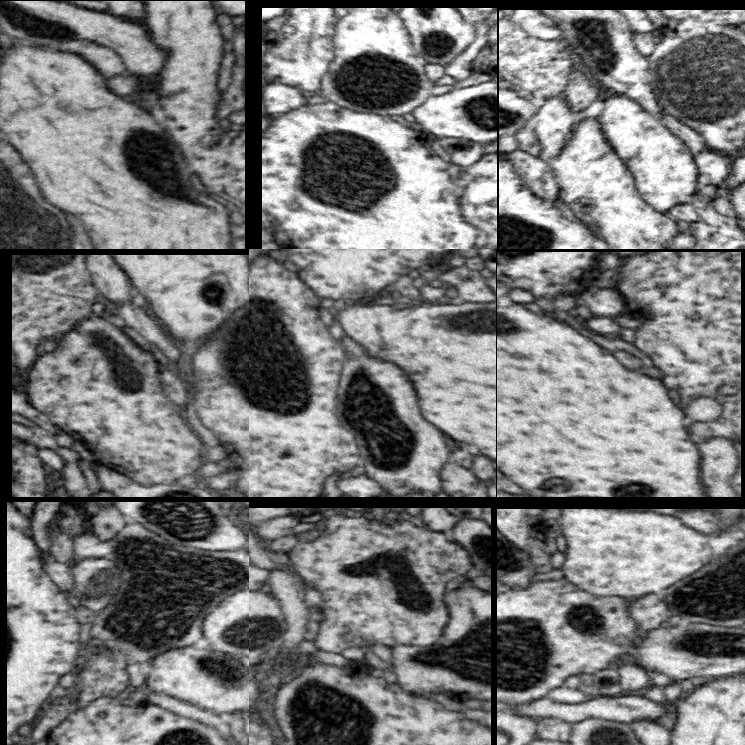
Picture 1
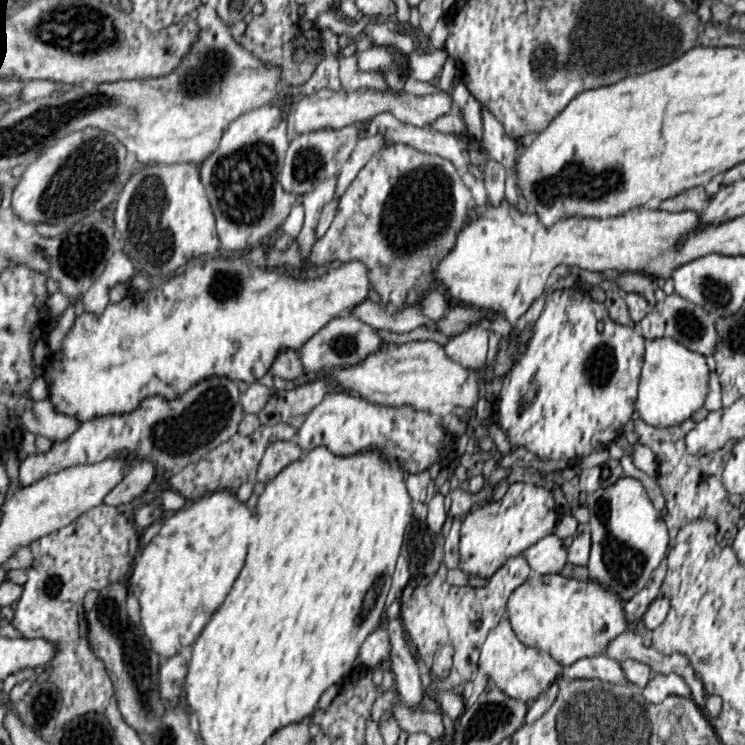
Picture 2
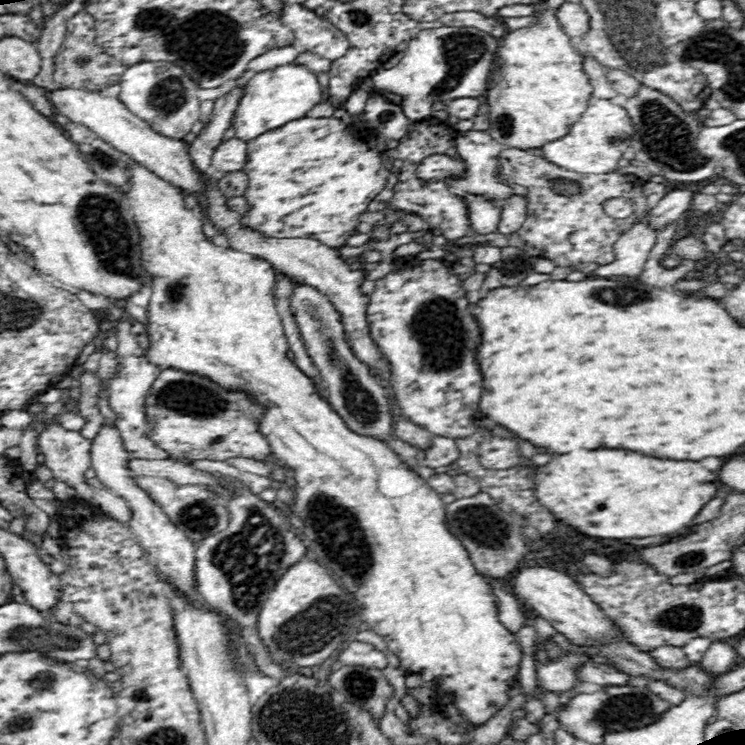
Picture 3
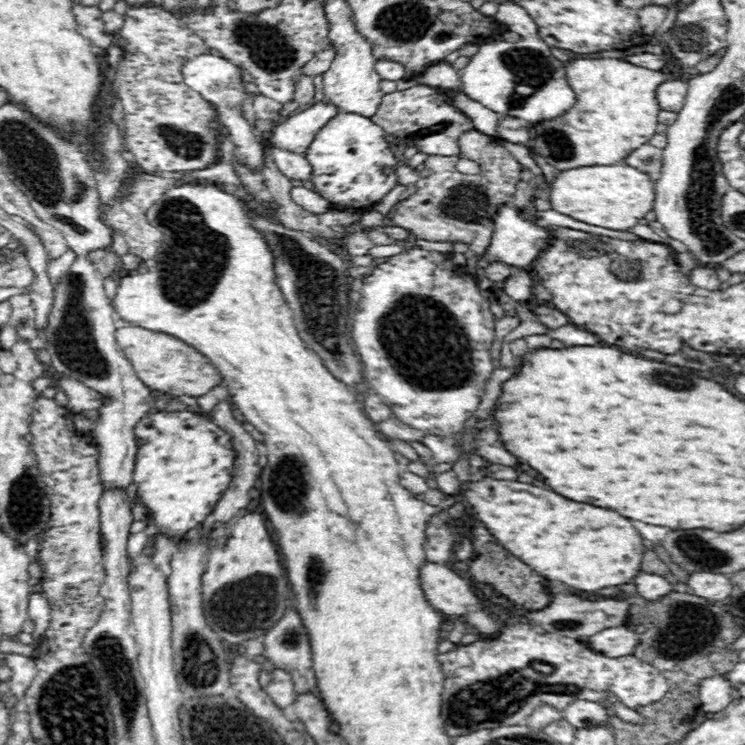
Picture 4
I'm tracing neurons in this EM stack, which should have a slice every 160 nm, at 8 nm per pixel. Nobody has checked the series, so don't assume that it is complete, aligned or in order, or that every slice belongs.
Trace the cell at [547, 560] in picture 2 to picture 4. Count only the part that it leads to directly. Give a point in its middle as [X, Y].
[517, 241]

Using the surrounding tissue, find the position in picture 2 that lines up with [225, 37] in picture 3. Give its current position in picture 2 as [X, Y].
[739, 345]

